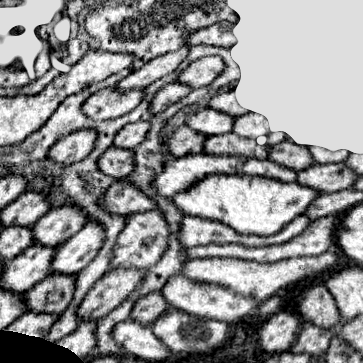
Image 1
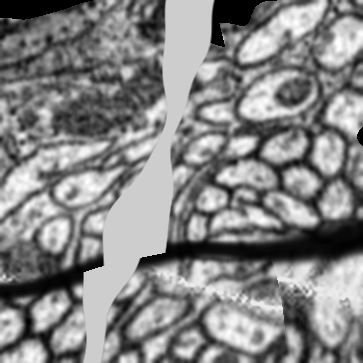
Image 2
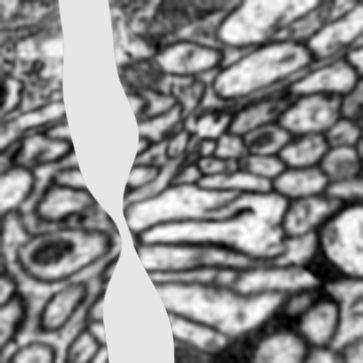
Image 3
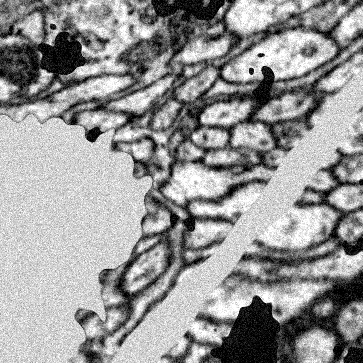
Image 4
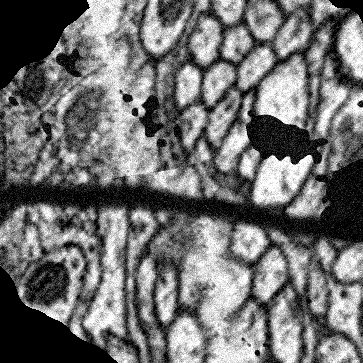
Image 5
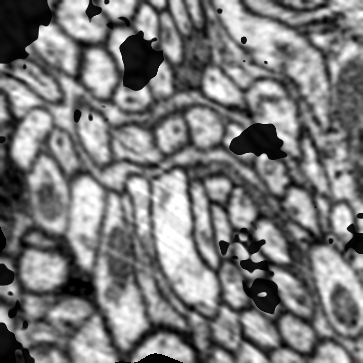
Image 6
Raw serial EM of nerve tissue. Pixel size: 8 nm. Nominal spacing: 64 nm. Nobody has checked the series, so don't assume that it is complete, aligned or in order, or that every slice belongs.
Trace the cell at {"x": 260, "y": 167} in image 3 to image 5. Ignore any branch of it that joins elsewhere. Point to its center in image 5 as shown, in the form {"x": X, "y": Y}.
{"x": 253, "y": 71}

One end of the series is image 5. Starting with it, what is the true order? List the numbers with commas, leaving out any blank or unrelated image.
5, 6, 2, 1, 4, 3

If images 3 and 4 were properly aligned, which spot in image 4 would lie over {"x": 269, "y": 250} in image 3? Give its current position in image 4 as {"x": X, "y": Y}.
{"x": 290, "y": 247}

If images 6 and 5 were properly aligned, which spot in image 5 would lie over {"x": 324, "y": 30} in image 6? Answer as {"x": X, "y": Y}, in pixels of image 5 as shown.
{"x": 81, "y": 214}

